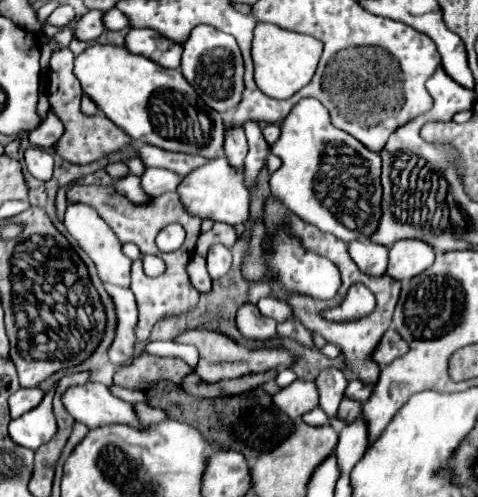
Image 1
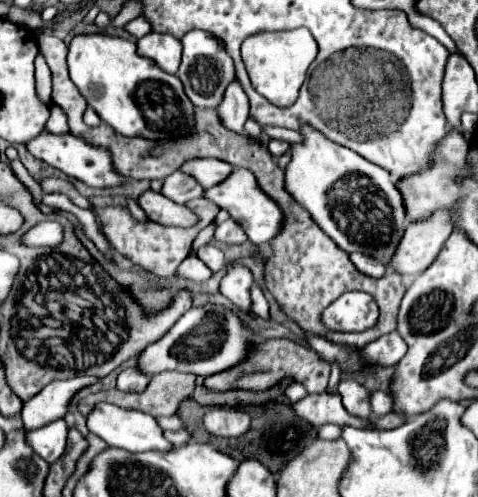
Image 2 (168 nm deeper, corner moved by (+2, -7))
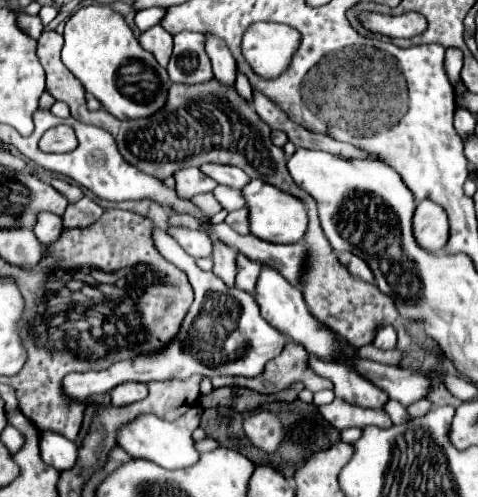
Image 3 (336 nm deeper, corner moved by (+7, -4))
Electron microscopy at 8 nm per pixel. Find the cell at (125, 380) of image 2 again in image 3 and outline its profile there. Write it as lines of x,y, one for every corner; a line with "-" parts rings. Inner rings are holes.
123,383
111,391
111,403
113,405
131,405
135,401
141,401
147,397
147,385
145,383

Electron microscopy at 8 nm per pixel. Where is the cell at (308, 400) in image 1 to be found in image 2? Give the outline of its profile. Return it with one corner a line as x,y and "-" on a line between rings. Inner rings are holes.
322,392
322,394
308,394
306,398
302,398
300,402
292,404
294,412
298,418
314,424
314,426
322,426
322,424
348,424
354,428
368,428
368,420
350,416
342,402
338,392

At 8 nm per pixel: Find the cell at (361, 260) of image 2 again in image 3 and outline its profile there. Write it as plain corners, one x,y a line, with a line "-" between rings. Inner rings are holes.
341,253
341,255
337,255
337,259
341,259
341,265
345,265
347,271
349,271
353,277
357,277
357,279
361,279
361,281
373,283
373,273
371,273
371,269
367,267
367,263
365,263
363,259
359,259
359,257
353,255
353,253

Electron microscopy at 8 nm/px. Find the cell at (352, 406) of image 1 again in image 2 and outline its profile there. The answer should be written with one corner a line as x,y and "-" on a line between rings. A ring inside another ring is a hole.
346,380
340,382
338,392
342,396
342,404
346,410
350,410
354,416
370,418
370,392
362,384
354,380

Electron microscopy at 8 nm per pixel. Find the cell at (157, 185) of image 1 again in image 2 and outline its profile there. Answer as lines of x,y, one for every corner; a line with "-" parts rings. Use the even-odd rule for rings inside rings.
178,170
162,180
162,190
160,190
162,196
174,200
176,204
194,200
194,198
202,196
202,192
204,192
204,188
192,176
178,172

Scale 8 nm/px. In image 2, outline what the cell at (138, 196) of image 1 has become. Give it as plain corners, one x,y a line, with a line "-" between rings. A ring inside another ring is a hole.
146,190
138,196
138,206
146,212
146,216
152,222
158,222
158,224
184,226
186,228
186,226
192,226
196,222
196,216
188,208
174,204
172,200
164,198
152,190

